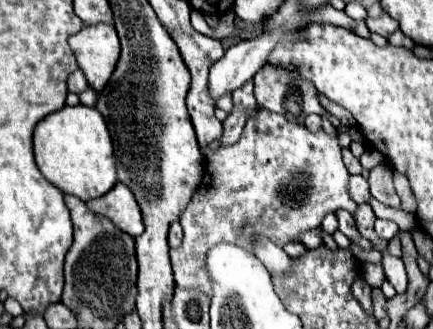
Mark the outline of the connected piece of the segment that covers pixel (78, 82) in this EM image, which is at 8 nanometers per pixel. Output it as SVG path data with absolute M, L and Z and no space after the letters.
M76 69L70 77L68 77L68 91L72 93L82 93L88 87L88 81L84 77L84 73L80 69Z

